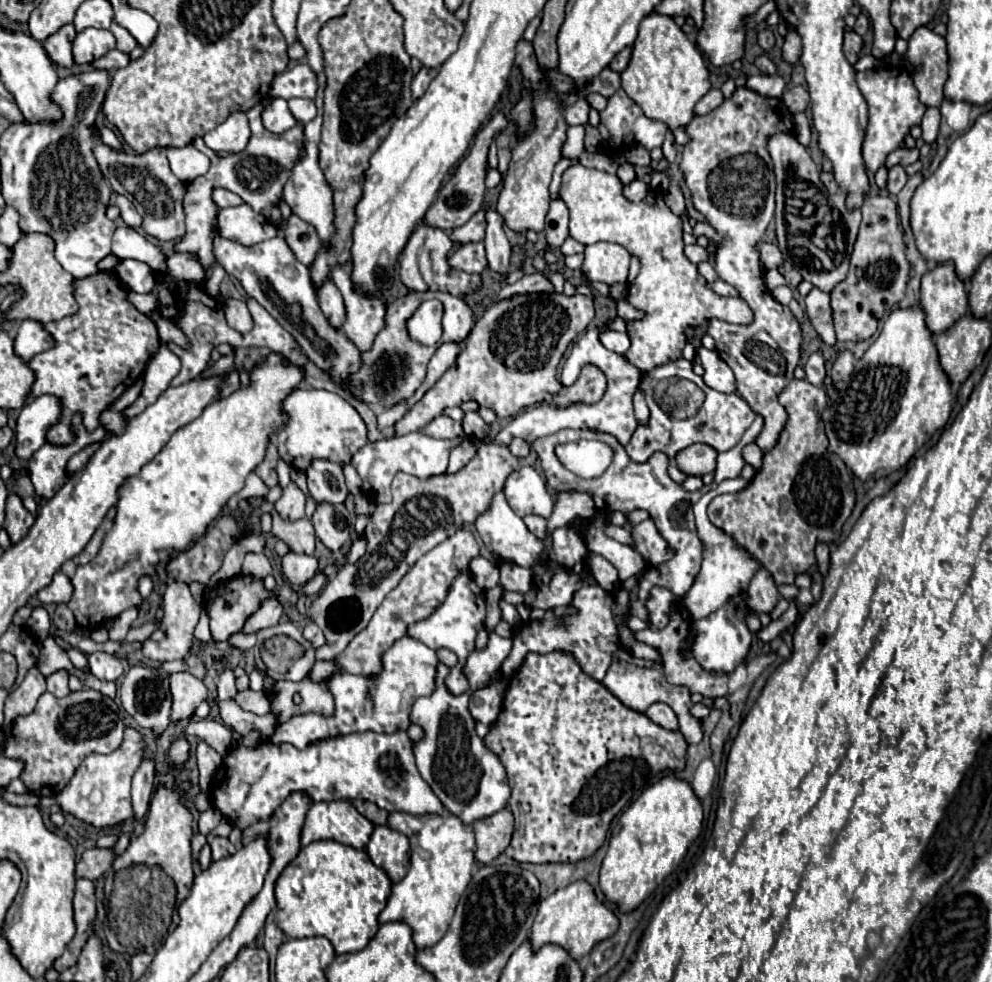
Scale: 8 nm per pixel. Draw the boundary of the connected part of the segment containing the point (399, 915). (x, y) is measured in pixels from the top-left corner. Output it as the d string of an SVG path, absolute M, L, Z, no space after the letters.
M391 812L389 826L405 836L411 842L411 866L407 876L393 884L391 896L385 910L379 914L379 922L403 920L413 928L415 946L433 946L443 938L447 926L455 914L457 902L471 882L471 870L475 864L475 834L461 822L459 816L441 816L441 814L423 814L413 816L407 812Z

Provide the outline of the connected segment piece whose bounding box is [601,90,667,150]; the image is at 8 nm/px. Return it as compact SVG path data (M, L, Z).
M617 90L609 98L607 108L601 112L601 122L611 132L619 150L633 144L641 144L651 150L661 146L667 134L667 126L663 122L649 120L623 90Z

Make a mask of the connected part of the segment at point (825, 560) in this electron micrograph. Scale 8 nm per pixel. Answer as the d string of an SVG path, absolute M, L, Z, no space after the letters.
M819 544L815 548L815 554L817 554L817 564L819 564L819 572L825 576L828 573L830 567L830 548L827 544Z

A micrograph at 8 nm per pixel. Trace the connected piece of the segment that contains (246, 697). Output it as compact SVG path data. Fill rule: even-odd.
M245 690L245 692L239 692L235 702L243 708L243 710L249 710L253 714L269 714L271 712L271 702L267 698L265 692L253 692L253 690Z

